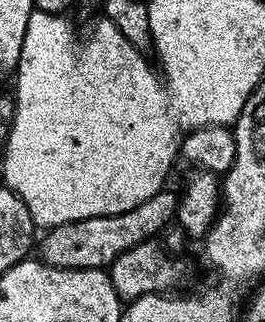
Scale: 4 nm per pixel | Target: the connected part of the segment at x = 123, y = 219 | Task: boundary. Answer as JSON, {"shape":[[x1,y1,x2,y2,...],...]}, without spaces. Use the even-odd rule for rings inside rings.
{"shape":[[173,190,158,191,149,201,141,201,137,209,106,215,105,217,89,217,85,221,73,221,60,227,50,228,47,235,38,240,37,255,42,262,48,263,61,271,89,271,103,269,112,263,121,253,133,249,133,245,154,240,155,234,175,219,177,195],[43,239,43,240,42,240]]}

